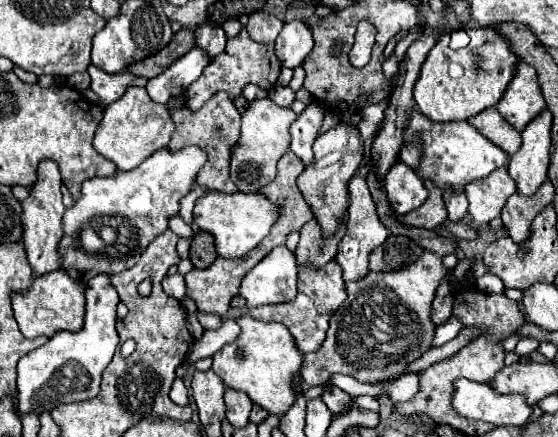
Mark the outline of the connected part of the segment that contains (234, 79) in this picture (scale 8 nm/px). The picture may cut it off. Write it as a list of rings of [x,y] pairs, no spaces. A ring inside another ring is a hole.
[[[242,26],[238,36],[228,38],[226,50],[220,56],[216,56],[216,60],[212,60],[204,68],[202,76],[186,90],[186,106],[190,110],[200,110],[218,92],[228,92],[230,98],[236,98],[236,96],[242,94],[242,88],[246,84],[256,84],[256,86],[268,90],[276,84],[278,76],[280,76],[280,62],[276,60],[274,44],[272,42],[266,44],[266,42],[250,40],[246,28]]]

